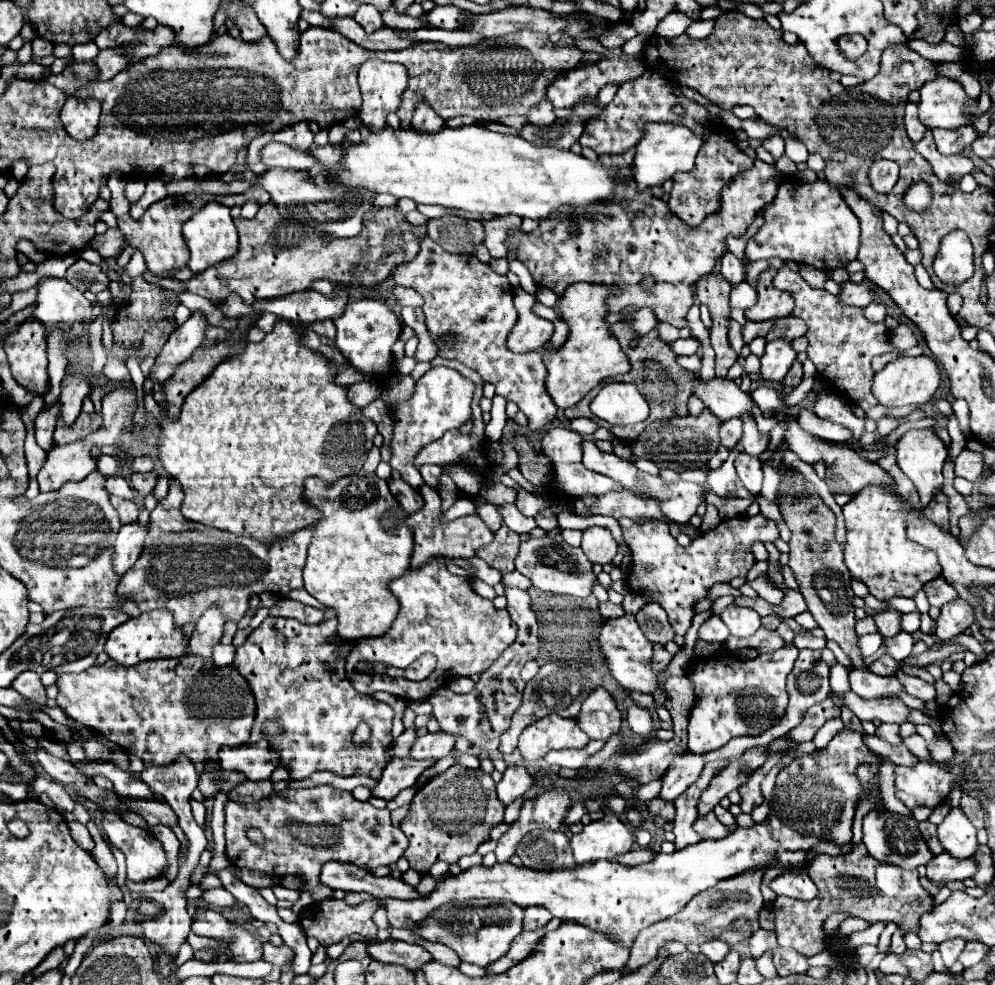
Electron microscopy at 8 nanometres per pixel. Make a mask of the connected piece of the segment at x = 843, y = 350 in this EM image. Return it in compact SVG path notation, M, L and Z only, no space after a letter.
M786 264L778 270L774 278L774 286L780 290L786 290L794 296L796 306L792 310L792 316L804 320L808 324L808 358L814 362L818 374L822 380L826 376L830 378L832 386L842 392L848 402L860 406L862 410L868 410L872 406L878 406L878 400L872 396L872 358L886 354L886 352L898 352L890 344L890 334L884 322L870 322L864 316L864 308L860 306L846 306L840 304L840 298L826 292L812 288L798 272L790 270Z

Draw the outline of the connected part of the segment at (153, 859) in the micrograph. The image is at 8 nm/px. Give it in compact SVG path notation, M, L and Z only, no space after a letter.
M108 812L104 816L102 830L108 840L124 852L130 880L150 880L162 876L168 860L158 838L146 830L132 828L132 824L122 822L114 812Z

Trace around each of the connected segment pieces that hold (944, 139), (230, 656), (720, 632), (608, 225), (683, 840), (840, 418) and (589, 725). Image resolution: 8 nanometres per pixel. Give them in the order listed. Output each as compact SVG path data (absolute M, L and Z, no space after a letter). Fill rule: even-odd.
M964 126L958 130L932 130L934 140L936 140L936 148L942 154L960 154L966 146L970 146L976 140L976 130L972 126Z
M218 644L218 646L214 648L212 660L214 660L216 668L232 664L232 660L234 660L234 646L224 646L224 644Z
M710 616L700 626L700 632L698 632L698 638L706 640L706 642L724 642L728 636L730 636L730 632L728 632L726 624L720 620L720 616Z
M756 158L748 172L740 172L732 184L724 186L720 210L710 214L698 228L690 228L680 222L680 218L668 210L668 204L662 198L656 198L650 188L638 190L636 182L630 180L626 188L616 188L612 204L558 212L552 218L542 220L536 232L530 234L512 230L508 248L518 248L518 260L530 270L534 282L550 288L558 296L574 282L618 284L622 294L608 302L610 312L620 312L630 304L636 308L648 306L660 322L684 328L684 316L694 304L694 284L710 274L716 260L726 252L724 238L728 234L744 234L760 208L774 200L776 188L782 182L782 172L776 170L776 166ZM644 274L652 274L656 280L656 286L648 292L640 288L640 278Z
M724 762L706 764L704 770L702 770L702 774L700 774L700 778L698 778L686 792L682 792L680 798L674 800L676 818L674 818L674 822L672 822L672 826L674 826L672 832L674 832L674 836L676 836L676 840L674 840L676 848L684 848L684 846L688 846L688 844L694 844L694 842L700 842L700 840L702 840L702 838L696 834L696 830L692 828L694 820L698 818L698 814L696 814L696 804L698 804L698 800L700 800L702 790L710 784L710 780L716 776L716 772L718 772L720 768L724 768Z
M830 390L812 392L812 398L814 398L814 402L812 402L814 414L846 426L852 432L852 440L848 442L848 446L858 448L860 446L860 436L864 434L864 420L856 418L852 414L852 406Z
M596 688L588 694L578 714L580 728L596 740L608 740L620 730L620 712L606 688Z

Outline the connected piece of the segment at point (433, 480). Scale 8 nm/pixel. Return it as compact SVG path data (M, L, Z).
M422 466L422 468L420 468L420 474L422 474L424 482L426 482L430 488L438 490L440 476L442 476L442 468L440 468L440 466Z

